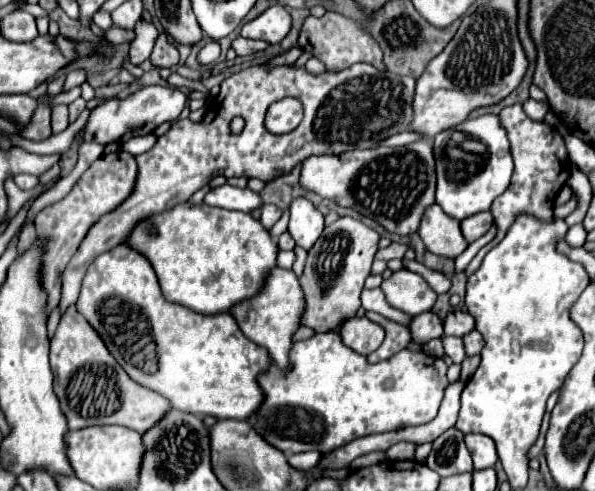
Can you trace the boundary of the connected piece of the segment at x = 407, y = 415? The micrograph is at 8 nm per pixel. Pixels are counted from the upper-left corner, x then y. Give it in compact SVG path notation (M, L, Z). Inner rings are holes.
M337 332L313 334L307 340L295 342L289 352L289 362L291 370L277 368L277 364L273 364L263 374L259 374L257 382L265 392L265 398L261 402L261 408L257 408L257 412L247 418L247 424L251 424L251 428L259 432L259 436L263 436L263 440L289 454L299 454L307 450L317 450L325 454L341 448L343 444L349 444L351 440L357 440L359 436L391 432L407 424L427 424L437 416L443 392L449 384L445 376L447 366L441 358L429 356L425 352L411 352L405 348L389 360L369 364L365 356L347 348Z

